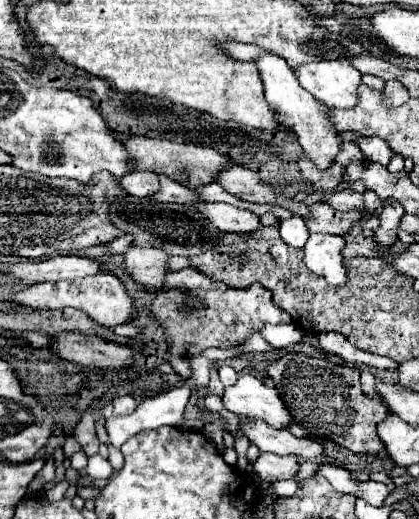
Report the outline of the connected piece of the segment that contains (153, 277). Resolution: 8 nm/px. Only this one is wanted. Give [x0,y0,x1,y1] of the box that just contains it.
[122,246,168,288]

